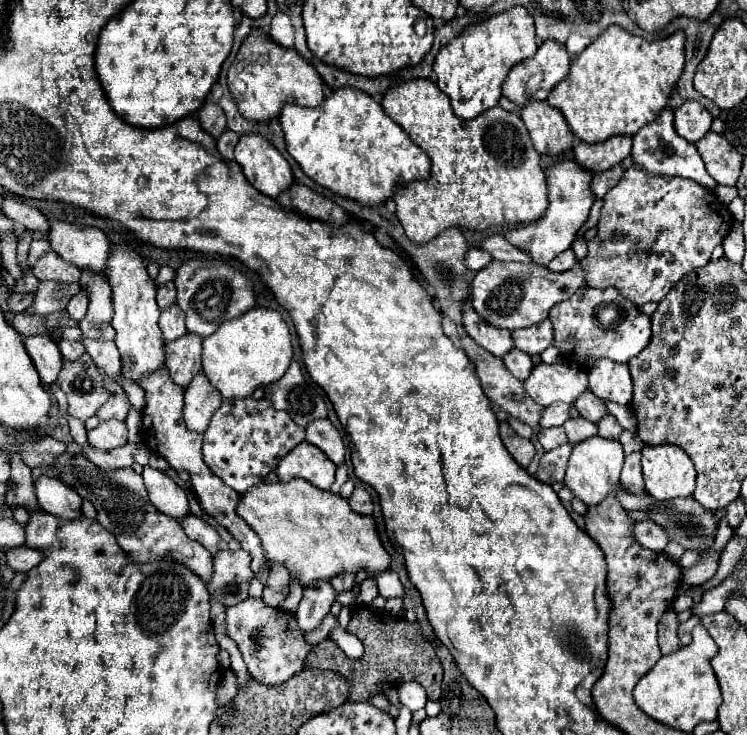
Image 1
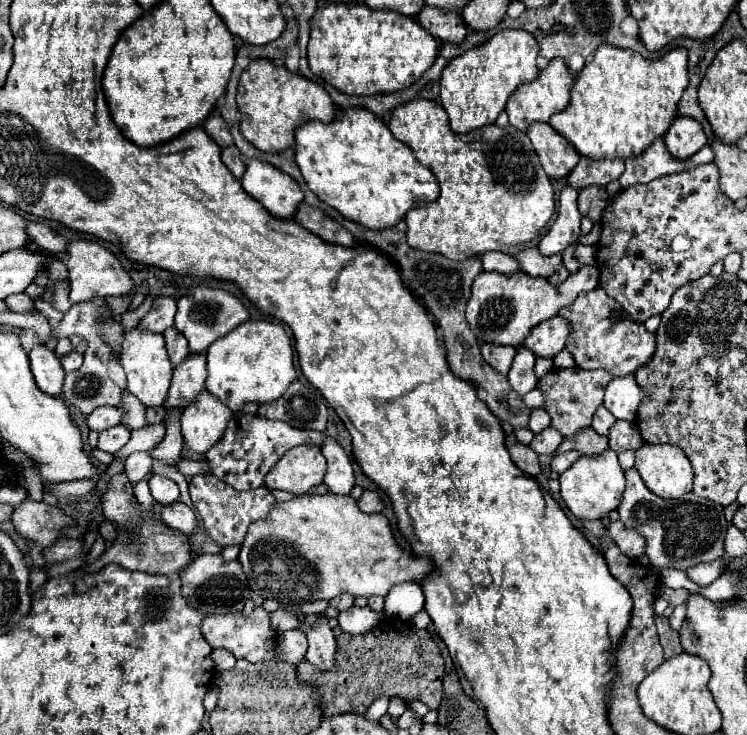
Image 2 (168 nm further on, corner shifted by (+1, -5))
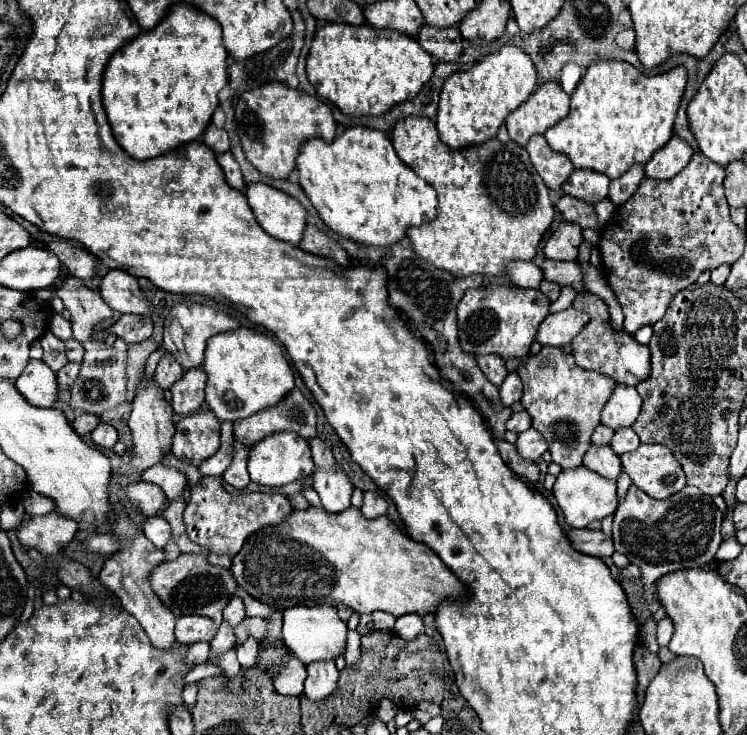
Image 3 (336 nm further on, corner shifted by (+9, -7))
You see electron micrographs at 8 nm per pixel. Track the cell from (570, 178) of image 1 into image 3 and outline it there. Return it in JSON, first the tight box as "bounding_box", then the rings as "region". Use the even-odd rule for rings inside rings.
{"bounding_box":[544,222,582,262],"region":[[[562,222],[558,230],[548,238],[544,246],[544,254],[550,260],[562,260],[562,262],[574,262],[578,258],[578,246],[582,244],[582,228],[576,224]]]}

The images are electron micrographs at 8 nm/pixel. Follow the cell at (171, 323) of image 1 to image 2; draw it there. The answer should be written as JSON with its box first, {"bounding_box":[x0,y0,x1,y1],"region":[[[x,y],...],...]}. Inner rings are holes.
{"bounding_box":[164,326,188,366],"region":[[[174,326],[164,330],[164,340],[166,340],[166,348],[168,348],[168,356],[172,360],[172,364],[176,366],[178,362],[182,362],[188,356],[188,342],[184,338],[182,332],[178,332]]]}

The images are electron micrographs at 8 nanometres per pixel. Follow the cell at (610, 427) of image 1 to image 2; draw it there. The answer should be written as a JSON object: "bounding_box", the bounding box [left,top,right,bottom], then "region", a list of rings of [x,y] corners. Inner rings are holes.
{"bounding_box":[608,420,644,452],"region":[[[618,420],[610,428],[608,440],[610,440],[610,448],[616,450],[616,452],[624,452],[624,450],[630,450],[630,448],[638,450],[644,444],[638,428],[634,426],[634,422],[628,422],[628,420]]]}

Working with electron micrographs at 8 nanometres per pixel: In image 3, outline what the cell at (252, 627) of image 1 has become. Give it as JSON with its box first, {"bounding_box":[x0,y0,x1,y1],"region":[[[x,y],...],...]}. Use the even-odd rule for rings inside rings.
{"bounding_box":[176,616,216,644],"region":[[[180,616],[176,620],[176,640],[180,644],[192,644],[206,640],[210,642],[216,634],[214,622],[206,620],[204,616]]]}

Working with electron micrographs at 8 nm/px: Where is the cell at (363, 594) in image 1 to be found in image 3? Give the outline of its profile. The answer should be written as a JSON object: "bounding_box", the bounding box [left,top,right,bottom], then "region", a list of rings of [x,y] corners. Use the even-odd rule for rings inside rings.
{"bounding_box":[372,612,396,632],"region":[[[372,612],[372,618],[374,618],[376,630],[380,630],[380,632],[392,632],[394,622],[396,622],[396,618],[394,618],[392,614],[386,614],[386,612]]]}

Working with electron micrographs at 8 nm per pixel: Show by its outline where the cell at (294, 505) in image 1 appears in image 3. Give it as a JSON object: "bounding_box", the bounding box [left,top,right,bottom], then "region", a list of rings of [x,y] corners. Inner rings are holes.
{"bounding_box":[230,506,466,616],"region":[[[322,506],[294,510],[280,526],[258,530],[246,540],[242,550],[232,558],[230,572],[236,582],[260,602],[272,608],[292,608],[298,604],[344,604],[354,612],[372,614],[374,610],[392,616],[434,614],[446,600],[466,600],[466,586],[426,544],[406,536],[388,516],[368,520],[354,506],[340,514],[330,514]]]}

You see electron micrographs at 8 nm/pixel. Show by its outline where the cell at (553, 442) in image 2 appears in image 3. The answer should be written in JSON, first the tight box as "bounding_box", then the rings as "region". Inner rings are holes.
{"bounding_box":[516,428,548,462],"region":[[[528,428],[526,432],[518,434],[516,448],[518,448],[518,454],[522,458],[536,462],[548,450],[548,444],[546,444],[546,440],[542,438],[542,434],[536,428]]]}

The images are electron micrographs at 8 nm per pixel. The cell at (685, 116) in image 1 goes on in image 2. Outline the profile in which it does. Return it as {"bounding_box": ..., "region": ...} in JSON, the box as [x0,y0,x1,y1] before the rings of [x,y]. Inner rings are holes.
{"bounding_box":[664,116,708,158],"region":[[[676,116],[674,122],[670,124],[664,140],[666,140],[666,148],[676,158],[688,158],[688,156],[696,154],[698,148],[708,144],[700,122],[690,116]]]}

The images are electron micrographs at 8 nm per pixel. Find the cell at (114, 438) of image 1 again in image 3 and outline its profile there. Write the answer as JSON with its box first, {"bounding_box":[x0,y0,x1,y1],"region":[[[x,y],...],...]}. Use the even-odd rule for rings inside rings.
{"bounding_box":[92,422,118,448],"region":[[[100,422],[92,432],[92,440],[100,448],[112,448],[116,444],[116,440],[118,440],[118,432],[116,432],[114,426],[110,426],[106,422]]]}

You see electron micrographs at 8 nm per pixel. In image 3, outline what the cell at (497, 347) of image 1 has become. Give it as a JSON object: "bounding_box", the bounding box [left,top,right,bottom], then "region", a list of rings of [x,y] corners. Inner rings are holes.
{"bounding_box":[478,354,506,386],"region":[[[488,354],[488,356],[478,356],[478,366],[482,368],[484,376],[494,384],[494,386],[500,386],[506,378],[506,366],[504,366],[504,360],[500,356],[494,356],[494,354]]]}

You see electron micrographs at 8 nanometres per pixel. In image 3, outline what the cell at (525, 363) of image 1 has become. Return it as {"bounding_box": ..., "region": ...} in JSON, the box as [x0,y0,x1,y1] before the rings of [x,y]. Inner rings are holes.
{"bounding_box":[500,372,522,406],"region":[[[512,372],[512,374],[506,376],[506,380],[500,386],[500,400],[506,406],[512,406],[520,398],[522,398],[522,380],[520,380],[520,376],[516,372]]]}

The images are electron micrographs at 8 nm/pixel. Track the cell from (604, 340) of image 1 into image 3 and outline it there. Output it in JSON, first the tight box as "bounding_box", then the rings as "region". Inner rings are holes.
{"bounding_box":[572,294,650,386],"region":[[[578,294],[574,298],[572,306],[578,310],[586,310],[592,316],[592,320],[586,324],[586,328],[572,340],[572,354],[574,354],[576,364],[580,368],[606,374],[624,386],[636,386],[650,376],[650,350],[648,350],[648,346],[638,344],[626,332],[616,332],[608,324],[608,306],[604,304],[604,300],[600,300],[594,294]]]}

